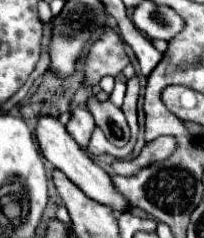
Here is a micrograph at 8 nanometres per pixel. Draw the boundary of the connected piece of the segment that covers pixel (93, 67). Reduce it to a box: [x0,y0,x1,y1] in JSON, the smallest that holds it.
[83,29,129,87]

